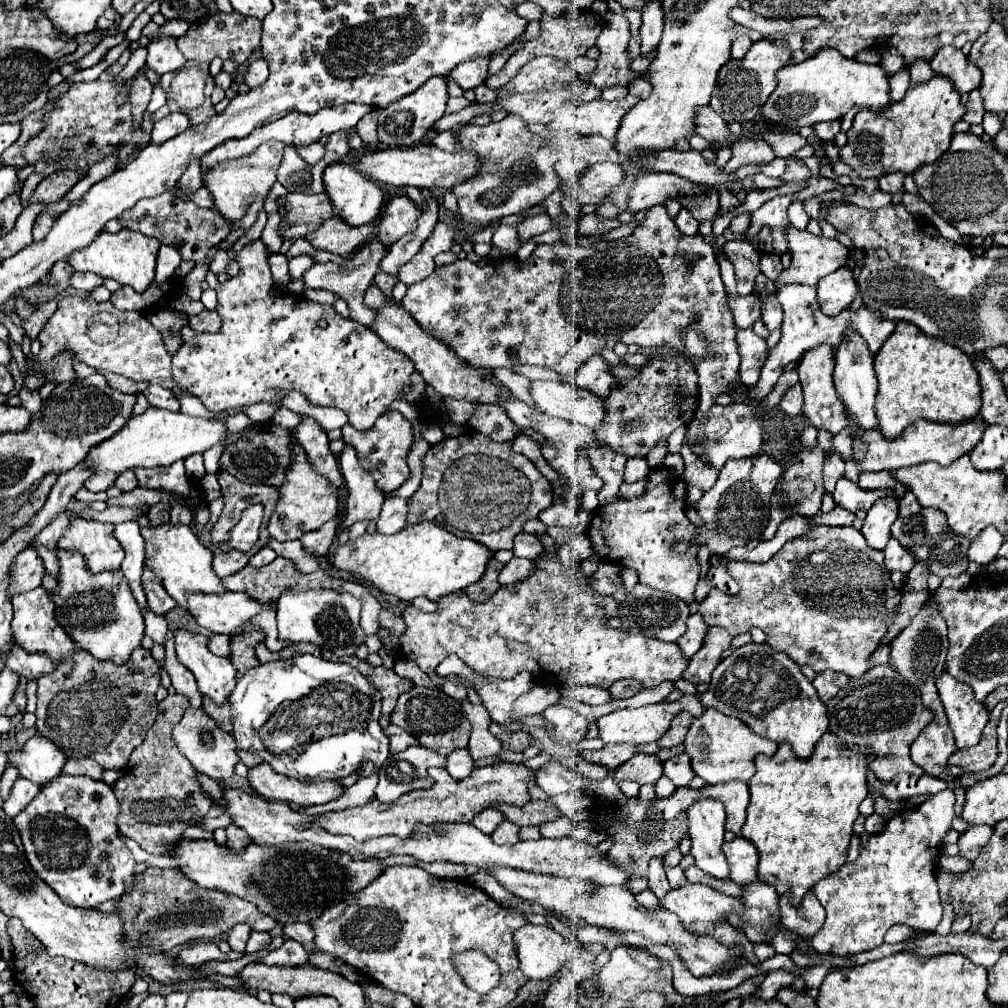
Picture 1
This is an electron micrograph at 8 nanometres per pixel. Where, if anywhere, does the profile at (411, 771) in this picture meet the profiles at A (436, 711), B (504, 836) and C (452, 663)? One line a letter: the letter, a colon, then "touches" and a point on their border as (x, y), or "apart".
A: touches (433, 749)
B: apart
C: apart

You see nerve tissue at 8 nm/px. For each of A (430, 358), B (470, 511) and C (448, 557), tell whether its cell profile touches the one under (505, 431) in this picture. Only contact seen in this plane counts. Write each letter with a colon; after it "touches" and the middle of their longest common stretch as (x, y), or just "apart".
A: touches (487, 402)
B: touches (489, 435)
C: apart

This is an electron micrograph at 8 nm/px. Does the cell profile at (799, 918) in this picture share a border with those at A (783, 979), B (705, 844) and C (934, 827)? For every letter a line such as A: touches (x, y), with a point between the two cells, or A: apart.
A: apart
B: apart
C: touches (825, 913)

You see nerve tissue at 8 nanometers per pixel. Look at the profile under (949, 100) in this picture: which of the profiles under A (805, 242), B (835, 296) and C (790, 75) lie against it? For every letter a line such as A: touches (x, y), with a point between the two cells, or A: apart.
A: apart
B: apart
C: touches (874, 110)

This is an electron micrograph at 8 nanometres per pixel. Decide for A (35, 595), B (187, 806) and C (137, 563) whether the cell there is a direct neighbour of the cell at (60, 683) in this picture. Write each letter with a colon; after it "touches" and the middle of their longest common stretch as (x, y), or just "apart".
A: touches (66, 658)
B: touches (144, 738)
C: apart

